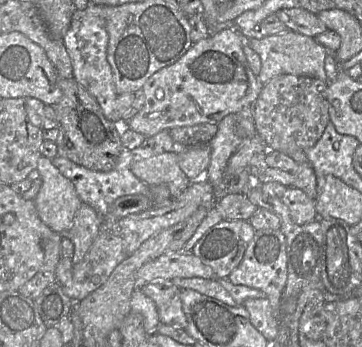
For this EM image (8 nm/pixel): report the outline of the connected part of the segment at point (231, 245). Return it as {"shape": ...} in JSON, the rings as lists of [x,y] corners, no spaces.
{"shape":[[[222,220],[205,232],[195,244],[192,252],[205,265],[211,267],[217,279],[227,278],[240,264],[248,243],[254,236],[255,229],[247,220]]]}

